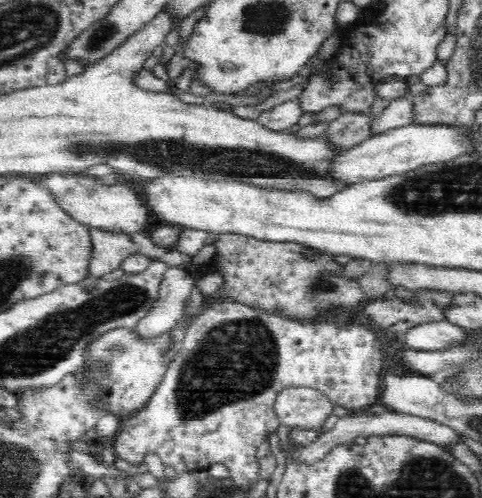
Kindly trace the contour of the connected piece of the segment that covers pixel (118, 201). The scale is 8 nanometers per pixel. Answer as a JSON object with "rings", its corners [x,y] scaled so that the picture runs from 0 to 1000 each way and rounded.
{"rings":[[[104,347],[98,351],[60,353],[79,361],[81,369],[108,388],[116,408],[137,424],[147,438],[178,456],[203,458],[218,466],[276,470],[295,464],[315,440],[307,414],[282,386],[257,369],[220,371],[212,359],[178,347]]]}

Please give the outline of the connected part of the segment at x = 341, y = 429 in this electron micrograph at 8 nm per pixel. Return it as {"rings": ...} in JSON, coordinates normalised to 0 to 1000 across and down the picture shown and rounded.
{"rings":[[[809,823],[805,829],[778,831],[774,835],[741,835],[720,831],[705,837],[695,855],[674,869],[668,869],[660,884],[645,888],[641,894],[629,896],[622,904],[610,904],[608,910],[620,916],[620,924],[629,928],[651,928],[672,920],[676,908],[697,896],[699,892],[730,890],[747,876],[766,873],[822,873],[822,876],[853,876],[863,878],[867,884],[882,884],[890,890],[913,894],[915,898],[934,898],[946,890],[963,890],[959,871],[950,863],[942,863],[936,855],[905,847],[894,839],[880,839],[867,833],[853,833],[846,829],[822,829]]]}

